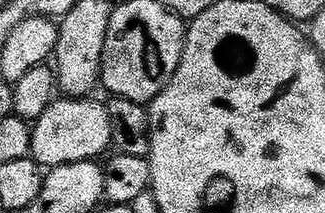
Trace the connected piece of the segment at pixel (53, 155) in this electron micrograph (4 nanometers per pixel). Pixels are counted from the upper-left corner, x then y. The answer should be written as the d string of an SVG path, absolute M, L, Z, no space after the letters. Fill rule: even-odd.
M66 96L55 99L43 111L37 121L32 122L33 147L31 156L43 167L64 165L66 161L91 161L100 158L100 153L113 144L109 110L94 99L78 99Z

